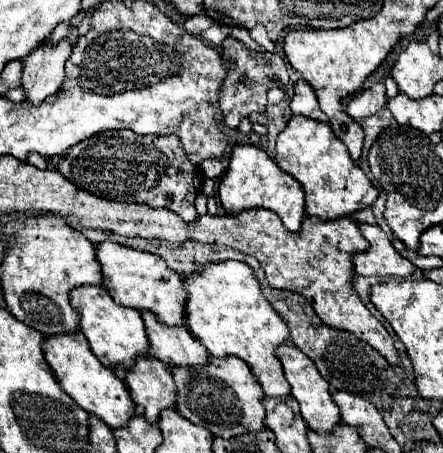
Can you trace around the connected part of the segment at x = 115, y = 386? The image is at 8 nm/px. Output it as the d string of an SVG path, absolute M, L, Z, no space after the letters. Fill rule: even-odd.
M80 331L74 333L56 333L46 337L42 343L44 357L54 371L60 387L86 411L100 417L108 427L122 427L128 417L134 413L134 403L130 401L126 385L116 377L110 367L104 367L88 347L86 337Z

